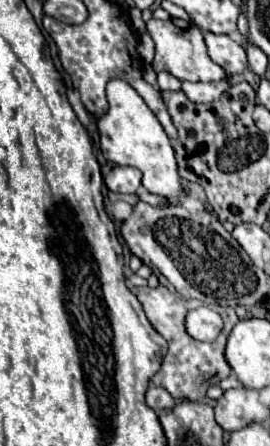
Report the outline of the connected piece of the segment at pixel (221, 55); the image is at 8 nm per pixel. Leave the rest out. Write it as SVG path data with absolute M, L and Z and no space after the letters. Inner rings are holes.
M205 33L205 43L207 43L211 59L217 65L221 65L227 71L227 75L241 75L245 71L245 67L247 67L247 53L231 37Z

